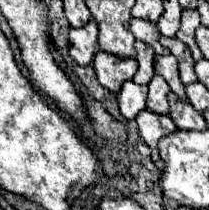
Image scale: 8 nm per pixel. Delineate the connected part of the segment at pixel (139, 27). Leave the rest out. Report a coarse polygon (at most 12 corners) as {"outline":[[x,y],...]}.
{"outline":[[131,19],[133,35],[157,55],[169,51],[159,43],[159,29],[145,19]]}

